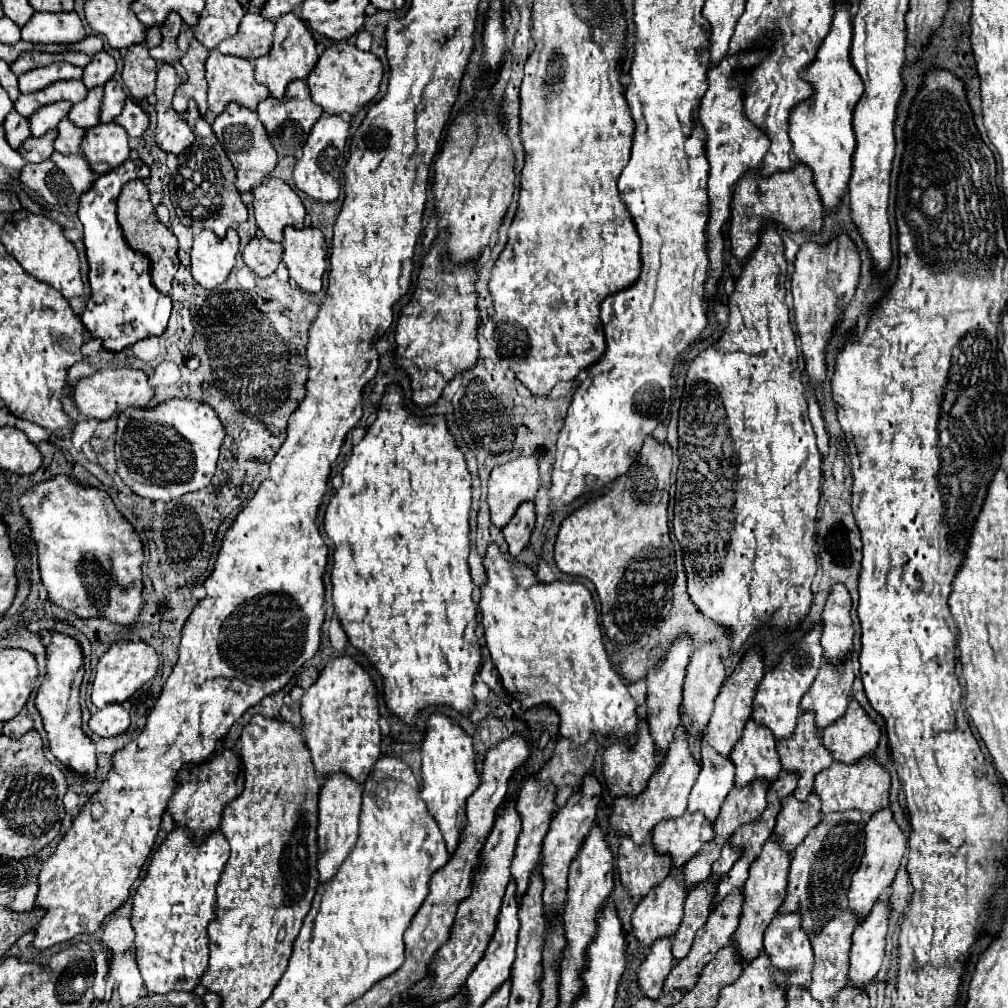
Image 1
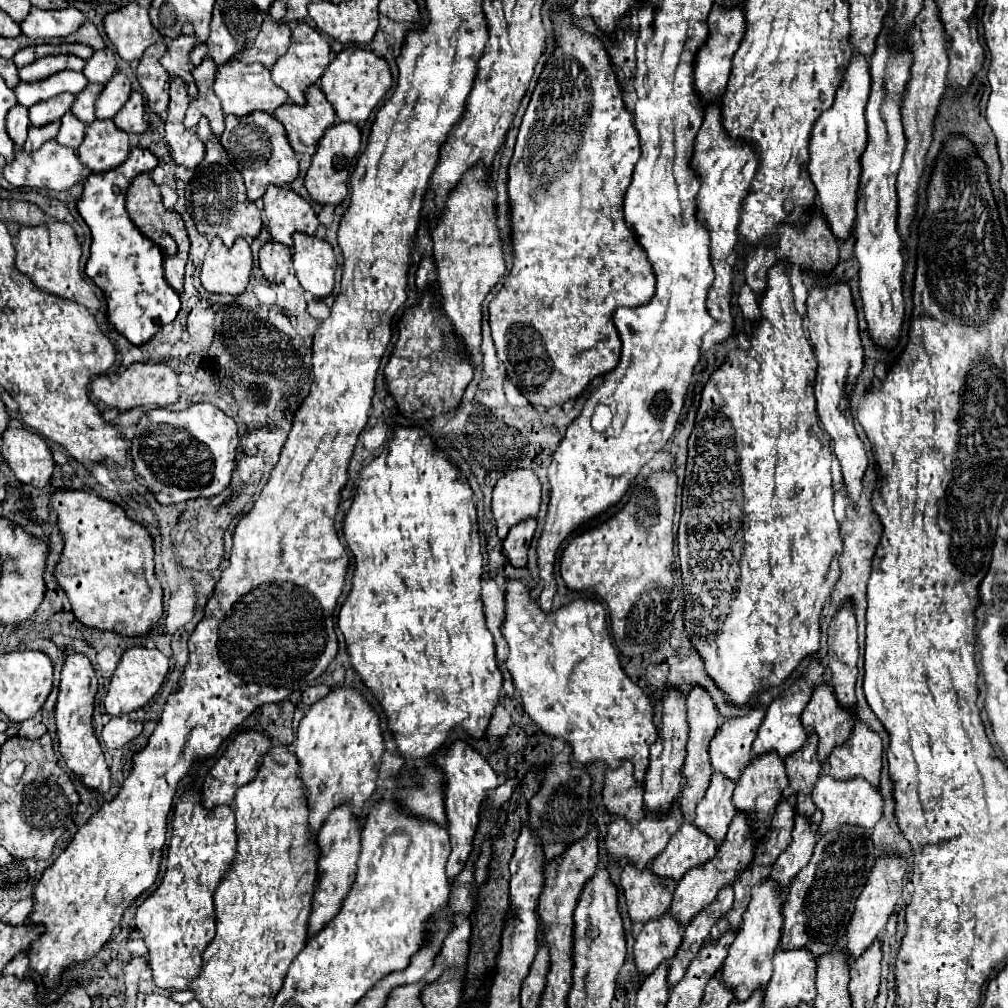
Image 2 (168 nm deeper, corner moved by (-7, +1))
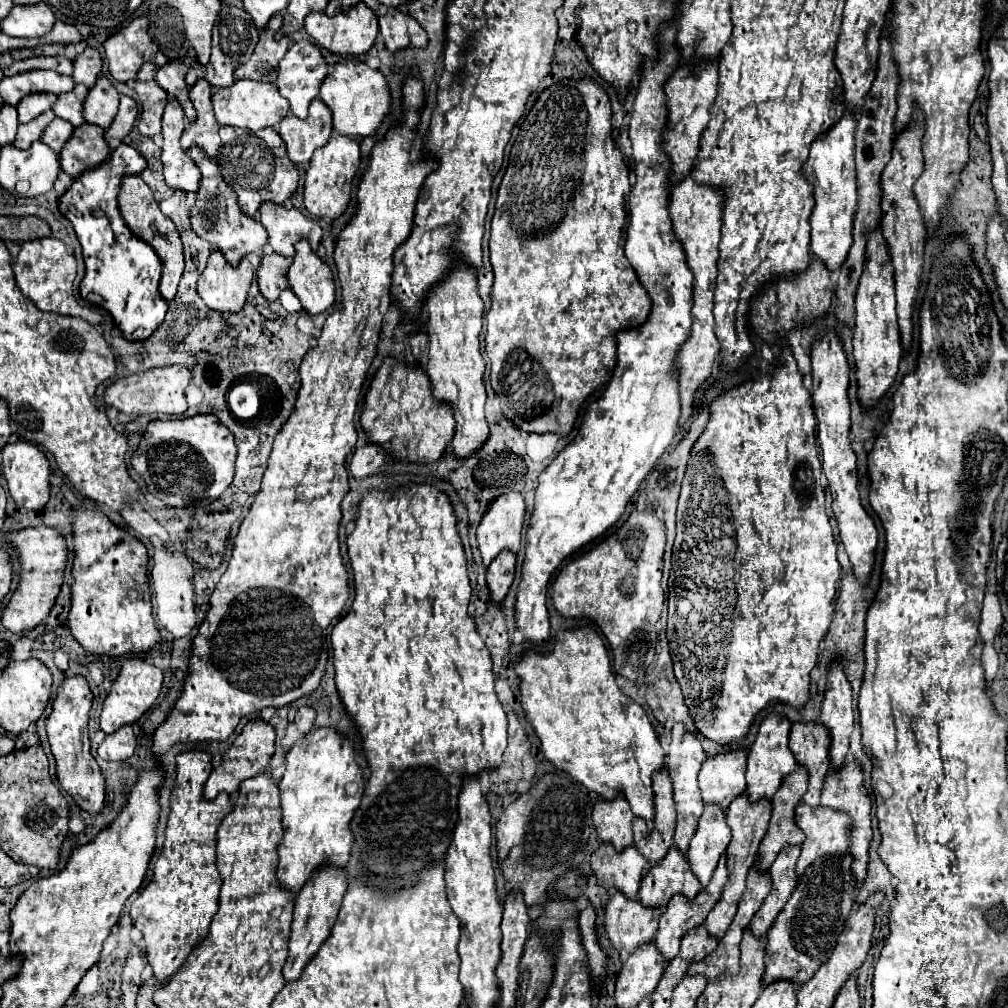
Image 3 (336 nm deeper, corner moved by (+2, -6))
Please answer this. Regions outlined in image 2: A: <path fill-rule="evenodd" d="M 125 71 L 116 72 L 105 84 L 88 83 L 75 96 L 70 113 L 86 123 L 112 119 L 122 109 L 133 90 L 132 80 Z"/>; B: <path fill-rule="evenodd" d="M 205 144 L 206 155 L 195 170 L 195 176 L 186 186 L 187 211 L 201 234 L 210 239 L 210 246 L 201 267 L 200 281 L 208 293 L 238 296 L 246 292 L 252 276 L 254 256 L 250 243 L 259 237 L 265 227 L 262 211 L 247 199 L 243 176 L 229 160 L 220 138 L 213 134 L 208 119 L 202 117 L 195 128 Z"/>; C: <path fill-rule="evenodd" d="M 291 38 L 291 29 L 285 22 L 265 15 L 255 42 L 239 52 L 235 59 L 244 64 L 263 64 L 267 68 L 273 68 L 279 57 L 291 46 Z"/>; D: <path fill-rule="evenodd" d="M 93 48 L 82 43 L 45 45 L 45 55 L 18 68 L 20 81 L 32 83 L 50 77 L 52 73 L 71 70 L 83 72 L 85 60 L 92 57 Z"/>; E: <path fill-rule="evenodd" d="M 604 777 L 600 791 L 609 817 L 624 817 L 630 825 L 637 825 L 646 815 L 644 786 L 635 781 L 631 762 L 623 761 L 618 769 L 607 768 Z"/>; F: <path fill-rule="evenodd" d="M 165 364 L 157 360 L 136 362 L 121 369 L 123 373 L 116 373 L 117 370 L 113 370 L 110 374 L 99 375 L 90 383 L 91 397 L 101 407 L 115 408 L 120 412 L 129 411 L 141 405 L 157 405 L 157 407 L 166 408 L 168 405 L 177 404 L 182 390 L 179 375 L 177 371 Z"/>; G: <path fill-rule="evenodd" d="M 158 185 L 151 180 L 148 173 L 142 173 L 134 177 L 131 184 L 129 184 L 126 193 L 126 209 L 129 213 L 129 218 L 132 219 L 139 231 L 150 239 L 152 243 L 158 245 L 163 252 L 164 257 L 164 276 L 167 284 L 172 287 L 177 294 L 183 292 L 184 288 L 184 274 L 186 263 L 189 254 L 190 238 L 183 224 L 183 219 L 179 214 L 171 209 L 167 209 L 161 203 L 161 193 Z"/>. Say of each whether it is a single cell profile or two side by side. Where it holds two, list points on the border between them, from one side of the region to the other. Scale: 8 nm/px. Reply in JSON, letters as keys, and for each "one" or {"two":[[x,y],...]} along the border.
{"A":{"two":[[104,84],[94,100],[94,115],[96,119]]},"B":{"two":[[210,239],[217,237],[227,246],[231,246],[237,239],[242,237],[250,241]]},"C":"one","D":{"two":[[47,55],[70,53],[84,60]]},"E":"one","F":"one","G":"one"}

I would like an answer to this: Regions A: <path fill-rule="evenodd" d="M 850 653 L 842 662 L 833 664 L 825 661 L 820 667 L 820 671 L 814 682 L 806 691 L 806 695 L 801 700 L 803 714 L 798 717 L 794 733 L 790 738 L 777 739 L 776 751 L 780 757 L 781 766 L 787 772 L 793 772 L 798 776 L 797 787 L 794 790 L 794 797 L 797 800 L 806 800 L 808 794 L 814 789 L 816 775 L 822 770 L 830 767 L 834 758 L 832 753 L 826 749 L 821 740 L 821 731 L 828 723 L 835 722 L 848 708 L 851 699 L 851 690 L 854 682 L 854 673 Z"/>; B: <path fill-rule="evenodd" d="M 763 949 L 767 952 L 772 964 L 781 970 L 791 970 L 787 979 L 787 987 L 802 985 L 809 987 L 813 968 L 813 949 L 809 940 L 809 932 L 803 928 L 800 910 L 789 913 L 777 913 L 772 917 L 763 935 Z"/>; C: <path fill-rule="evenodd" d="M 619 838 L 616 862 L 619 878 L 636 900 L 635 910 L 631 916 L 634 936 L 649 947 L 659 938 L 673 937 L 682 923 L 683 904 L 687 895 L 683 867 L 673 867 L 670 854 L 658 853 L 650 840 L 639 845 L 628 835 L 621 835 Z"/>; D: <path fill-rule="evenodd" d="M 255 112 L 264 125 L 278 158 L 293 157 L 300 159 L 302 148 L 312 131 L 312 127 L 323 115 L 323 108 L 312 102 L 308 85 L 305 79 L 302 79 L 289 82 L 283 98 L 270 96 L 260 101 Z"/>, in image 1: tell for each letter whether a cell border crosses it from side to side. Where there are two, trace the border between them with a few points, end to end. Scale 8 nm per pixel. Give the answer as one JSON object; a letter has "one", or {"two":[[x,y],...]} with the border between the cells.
{"A":{"two":[[803,711],[811,710],[814,713],[815,725],[820,731]]},"B":"one","C":{"two":[[673,867],[661,881],[636,900]]},"D":"one"}

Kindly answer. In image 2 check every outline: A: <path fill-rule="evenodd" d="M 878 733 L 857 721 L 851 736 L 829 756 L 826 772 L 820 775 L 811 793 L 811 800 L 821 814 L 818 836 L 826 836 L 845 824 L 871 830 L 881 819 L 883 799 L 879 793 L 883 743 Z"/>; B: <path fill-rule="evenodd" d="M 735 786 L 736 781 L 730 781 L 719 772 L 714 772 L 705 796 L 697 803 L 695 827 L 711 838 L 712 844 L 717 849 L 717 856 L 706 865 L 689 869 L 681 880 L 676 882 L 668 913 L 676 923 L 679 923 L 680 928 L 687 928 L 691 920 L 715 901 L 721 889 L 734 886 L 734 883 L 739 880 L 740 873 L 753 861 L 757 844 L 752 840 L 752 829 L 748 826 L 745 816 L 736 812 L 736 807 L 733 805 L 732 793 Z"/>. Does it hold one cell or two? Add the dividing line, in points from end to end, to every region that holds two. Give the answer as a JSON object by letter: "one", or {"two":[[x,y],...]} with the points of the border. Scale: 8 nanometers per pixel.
{"A":{"two":[[826,772],[839,780],[861,777],[877,790]]},"B":{"two":[[736,812],[728,824],[725,838],[717,850]]}}

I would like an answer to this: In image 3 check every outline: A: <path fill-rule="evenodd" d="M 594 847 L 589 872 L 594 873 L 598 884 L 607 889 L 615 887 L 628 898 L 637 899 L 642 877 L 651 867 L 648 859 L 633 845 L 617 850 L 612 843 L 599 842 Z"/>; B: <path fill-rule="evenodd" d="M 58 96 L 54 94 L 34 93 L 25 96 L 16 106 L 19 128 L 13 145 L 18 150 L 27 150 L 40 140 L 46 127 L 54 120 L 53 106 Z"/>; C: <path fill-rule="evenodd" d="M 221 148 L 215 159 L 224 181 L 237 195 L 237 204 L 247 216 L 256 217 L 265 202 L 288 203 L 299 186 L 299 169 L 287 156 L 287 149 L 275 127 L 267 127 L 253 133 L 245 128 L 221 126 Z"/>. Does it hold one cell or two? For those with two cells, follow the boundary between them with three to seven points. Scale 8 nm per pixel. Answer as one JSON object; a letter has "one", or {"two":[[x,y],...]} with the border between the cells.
{"A":"one","B":{"two":[[52,109],[44,111],[30,121],[19,123]]},"C":"one"}

